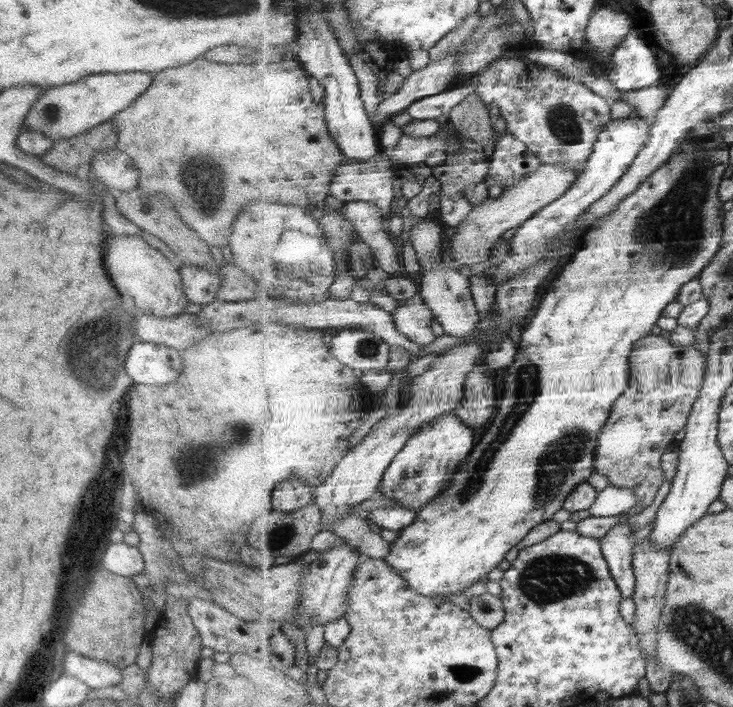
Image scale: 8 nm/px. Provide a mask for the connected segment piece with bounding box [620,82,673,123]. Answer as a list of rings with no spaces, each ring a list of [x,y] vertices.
[[[657,82],[641,90],[623,91],[620,100],[633,105],[638,117],[651,123],[657,118],[659,110],[663,108],[672,91],[671,88],[663,87],[663,84]]]

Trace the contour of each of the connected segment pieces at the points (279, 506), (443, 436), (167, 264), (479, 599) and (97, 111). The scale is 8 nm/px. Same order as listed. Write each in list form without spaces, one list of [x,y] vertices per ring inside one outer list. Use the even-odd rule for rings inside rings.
[[[294,477],[278,485],[273,493],[274,510],[295,512],[305,508],[314,500],[313,486],[307,481]]]
[[[447,413],[433,426],[423,428],[409,438],[403,450],[389,465],[380,484],[380,494],[396,500],[403,507],[421,511],[430,502],[434,502],[440,494],[451,488],[459,467],[475,447],[473,429],[463,424],[456,414]]]
[[[111,236],[105,242],[105,252],[102,256],[102,265],[109,276],[113,288],[120,294],[131,296],[135,305],[135,311],[151,313],[156,317],[168,317],[184,312],[184,307],[189,304],[184,295],[182,280],[178,269],[155,248],[148,246],[138,236]]]
[[[488,593],[470,598],[468,612],[477,624],[491,632],[503,624],[506,616],[506,609],[501,598]]]
[[[147,72],[90,74],[69,84],[46,87],[29,108],[21,131],[37,132],[51,139],[51,143],[82,135],[131,105],[151,84],[152,75]]]

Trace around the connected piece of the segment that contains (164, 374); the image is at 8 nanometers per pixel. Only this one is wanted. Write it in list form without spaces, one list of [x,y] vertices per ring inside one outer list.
[[[133,341],[123,368],[135,386],[165,386],[179,376],[183,363],[177,350],[151,342]]]

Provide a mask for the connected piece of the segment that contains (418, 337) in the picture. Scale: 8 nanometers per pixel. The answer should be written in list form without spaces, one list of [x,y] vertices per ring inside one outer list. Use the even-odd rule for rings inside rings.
[[[420,293],[400,301],[392,315],[397,330],[421,346],[431,344],[437,337],[431,328],[434,312]]]

